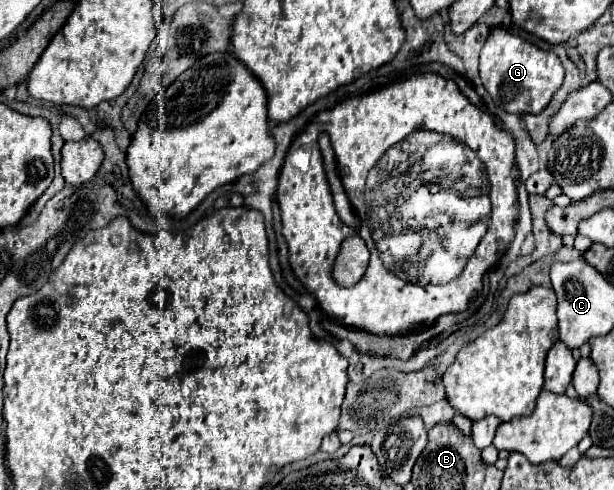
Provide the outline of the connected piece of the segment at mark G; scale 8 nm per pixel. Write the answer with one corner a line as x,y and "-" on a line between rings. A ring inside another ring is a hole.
497,27
489,33
489,41
485,41
481,49
479,73
485,89
493,97
493,101
505,109
507,113
541,113
551,101
553,93
563,83
563,65
559,57
551,51
541,51
533,43
527,43
519,35

